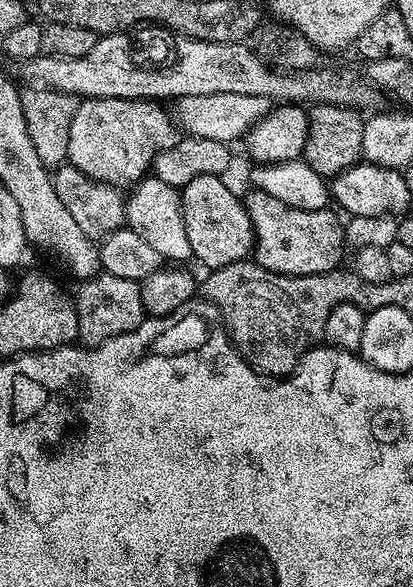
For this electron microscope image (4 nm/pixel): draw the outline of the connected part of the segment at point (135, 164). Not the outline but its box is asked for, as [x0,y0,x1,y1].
[68,98,180,189]

